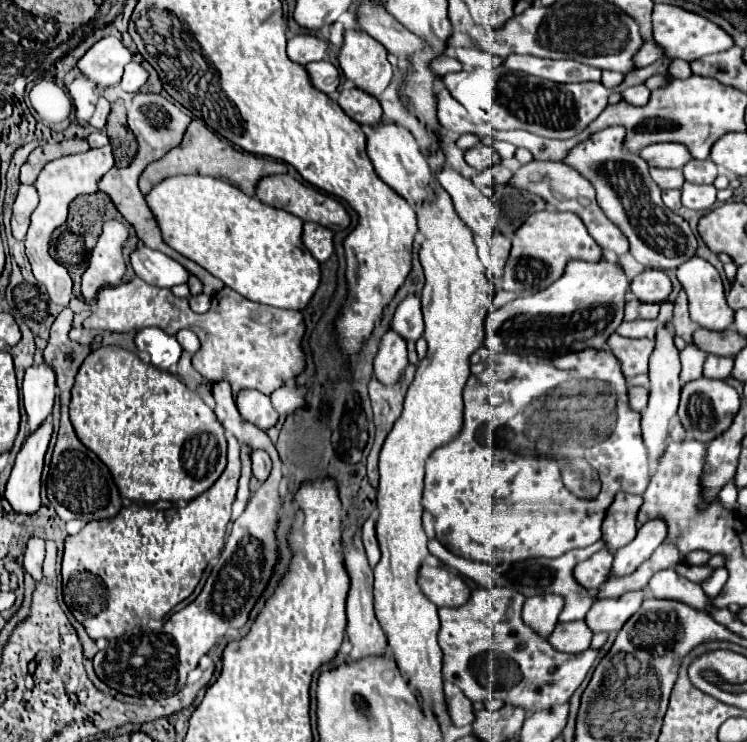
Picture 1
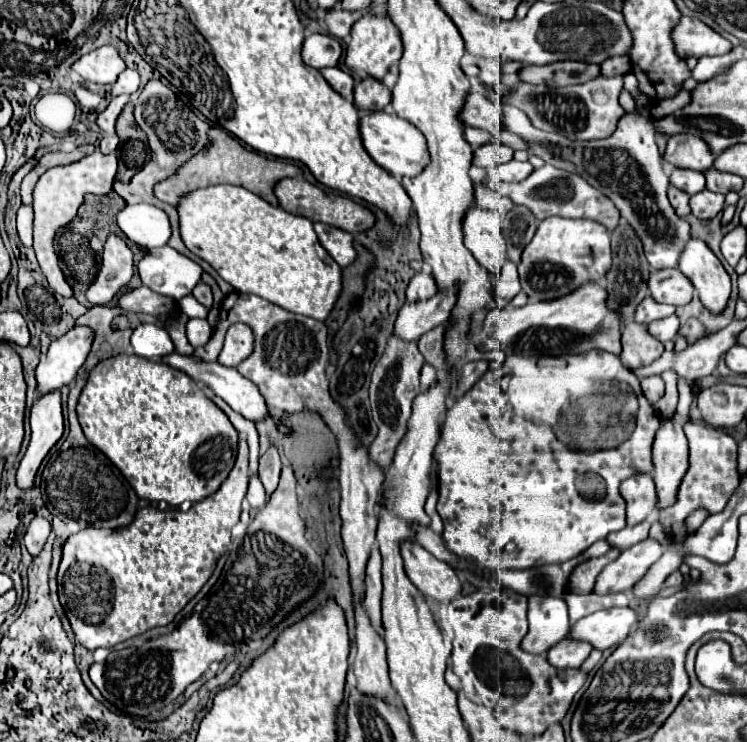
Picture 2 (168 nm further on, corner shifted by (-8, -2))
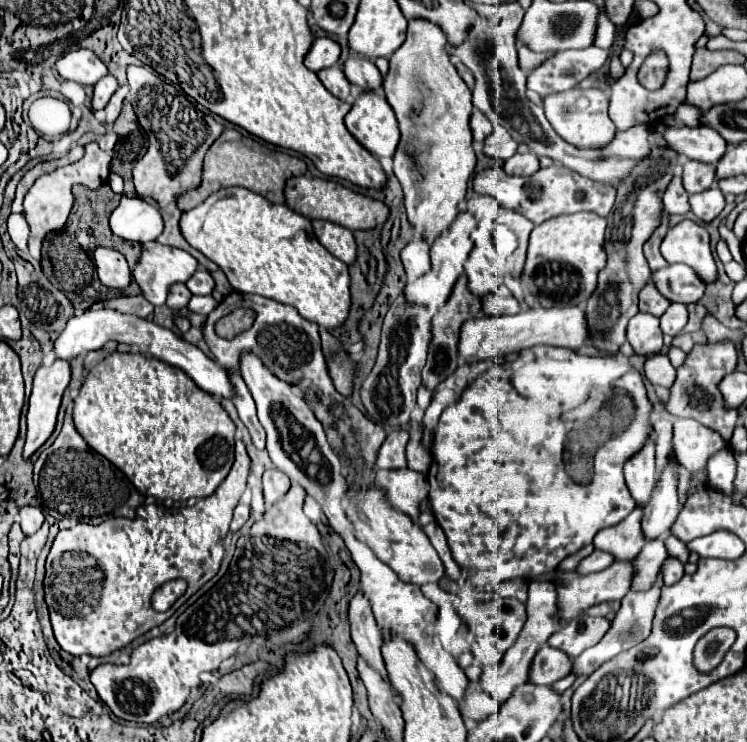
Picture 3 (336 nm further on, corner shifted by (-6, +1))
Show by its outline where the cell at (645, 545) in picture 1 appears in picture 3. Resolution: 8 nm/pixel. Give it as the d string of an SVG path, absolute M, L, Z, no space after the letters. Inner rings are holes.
M615 561L613 567L589 575L581 575L577 571L557 571L553 577L553 583L557 587L557 619L565 623L575 615L583 615L589 607L597 603L621 601L623 595L629 591L631 577L633 577L633 565L629 561Z

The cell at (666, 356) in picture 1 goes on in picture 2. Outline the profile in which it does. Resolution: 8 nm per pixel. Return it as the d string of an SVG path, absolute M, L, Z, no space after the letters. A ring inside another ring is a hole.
M661 418L661 426L653 442L653 480L657 486L659 506L675 500L675 490L687 470L687 438L677 418Z

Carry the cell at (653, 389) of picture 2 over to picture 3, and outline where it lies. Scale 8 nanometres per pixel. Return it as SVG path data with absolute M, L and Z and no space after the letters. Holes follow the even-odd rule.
M657 353L657 355L651 355L647 357L645 361L645 375L647 379L653 383L653 385L661 385L661 387L667 387L669 389L669 383L673 383L675 379L675 367L671 365L669 357L663 355L663 353Z

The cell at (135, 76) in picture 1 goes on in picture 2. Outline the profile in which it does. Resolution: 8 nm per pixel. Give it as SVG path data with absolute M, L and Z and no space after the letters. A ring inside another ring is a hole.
M127 68L127 70L117 78L117 82L113 84L111 94L113 94L113 96L117 96L117 94L133 94L135 90L139 90L139 86L141 86L141 74L139 74L137 70Z

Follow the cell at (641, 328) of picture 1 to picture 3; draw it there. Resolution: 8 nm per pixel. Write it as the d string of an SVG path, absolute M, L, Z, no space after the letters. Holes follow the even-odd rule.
M671 303L671 307L661 315L661 331L665 335L675 337L687 325L687 305L685 303Z

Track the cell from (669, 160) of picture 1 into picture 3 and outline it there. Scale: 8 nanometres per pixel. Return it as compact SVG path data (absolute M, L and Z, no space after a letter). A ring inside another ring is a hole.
M677 127L667 129L663 133L665 141L673 145L673 149L679 155L685 155L689 159L697 159L703 163L717 163L725 151L727 145L721 135L717 135L711 127Z

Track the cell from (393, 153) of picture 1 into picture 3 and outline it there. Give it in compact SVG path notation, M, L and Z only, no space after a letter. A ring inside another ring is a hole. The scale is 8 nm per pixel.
M363 91L345 117L351 135L377 159L393 157L397 149L397 119L387 99L375 91Z

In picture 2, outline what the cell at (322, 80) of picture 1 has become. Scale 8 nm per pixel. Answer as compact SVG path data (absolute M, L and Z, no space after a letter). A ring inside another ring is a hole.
M323 68L323 78L329 82L329 86L339 92L345 100L353 100L353 76L349 72L343 72L341 68Z

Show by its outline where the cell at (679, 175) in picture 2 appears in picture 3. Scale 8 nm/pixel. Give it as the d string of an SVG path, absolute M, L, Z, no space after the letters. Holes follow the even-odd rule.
M685 161L683 165L683 187L687 193L701 193L715 181L715 165L701 161Z

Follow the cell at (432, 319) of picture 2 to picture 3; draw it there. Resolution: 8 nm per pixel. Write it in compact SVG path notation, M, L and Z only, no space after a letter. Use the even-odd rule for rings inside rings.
M461 209L459 215L455 217L455 221L451 223L451 227L433 241L429 257L431 257L431 269L421 275L415 281L409 281L405 287L405 297L413 303L425 303L425 305L443 305L449 297L449 291L453 289L453 283L457 281L459 273L463 271L463 263L471 251L471 233L477 227L477 219L467 211Z

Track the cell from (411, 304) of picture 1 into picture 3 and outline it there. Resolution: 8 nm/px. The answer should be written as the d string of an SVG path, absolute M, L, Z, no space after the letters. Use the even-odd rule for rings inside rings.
M415 235L401 251L401 261L411 279L421 277L425 271L429 271L429 247L431 245L427 239L423 239L421 235Z

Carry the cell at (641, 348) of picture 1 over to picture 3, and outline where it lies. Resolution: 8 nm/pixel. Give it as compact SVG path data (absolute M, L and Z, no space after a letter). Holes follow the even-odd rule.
M637 313L627 327L627 341L637 355L655 355L663 347L663 333L659 329L659 317L651 313Z

